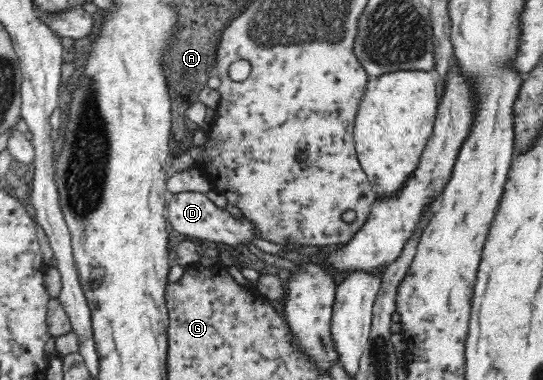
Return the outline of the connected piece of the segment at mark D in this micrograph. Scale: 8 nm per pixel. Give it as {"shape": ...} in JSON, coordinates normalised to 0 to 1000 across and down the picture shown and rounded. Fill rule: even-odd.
{"shape":[[[341,503],[319,511],[306,547],[308,576],[311,571],[315,597],[326,613],[335,613],[363,637],[378,632],[381,639],[394,639],[400,647],[411,642],[429,647],[459,642],[459,629],[471,621],[459,579],[449,571],[444,579],[429,576],[416,553],[407,553],[385,526],[379,508]]]}

